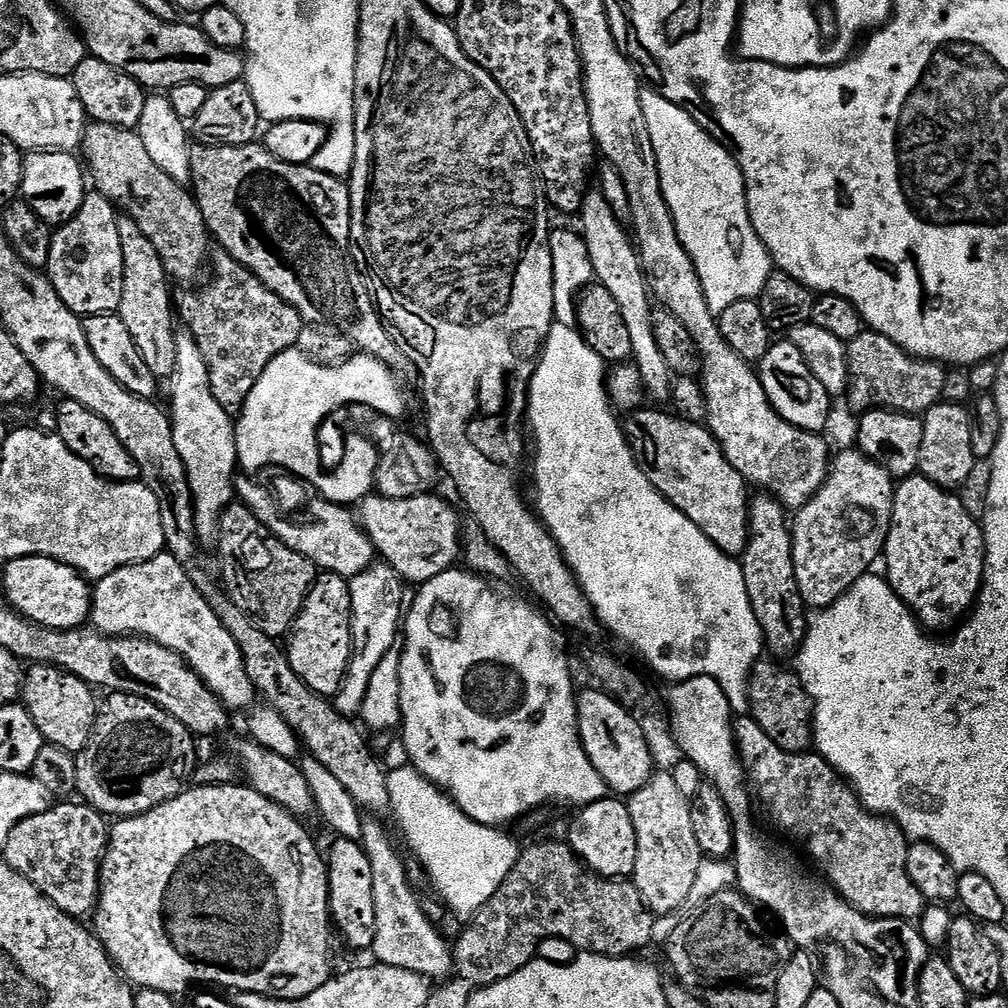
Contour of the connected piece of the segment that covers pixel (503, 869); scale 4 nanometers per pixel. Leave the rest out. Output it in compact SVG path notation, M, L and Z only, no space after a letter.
M405 766L405 768L391 769L388 772L388 789L392 803L391 815L396 815L396 820L400 823L413 854L420 859L420 864L428 871L433 886L440 891L439 899L451 911L453 908L458 915L464 916L463 918L471 917L486 902L490 902L490 898L500 889L502 882L508 879L510 870L520 857L521 845L516 845L504 833L507 831L499 827L474 822L453 802L451 796L428 781L417 768Z

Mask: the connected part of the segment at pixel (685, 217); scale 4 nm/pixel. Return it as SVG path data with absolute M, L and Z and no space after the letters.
M653 91L651 95L656 105L646 112L648 141L654 146L676 233L696 267L710 310L723 314L735 303L755 301L774 265L750 222L744 175L735 155L702 130L682 106L665 100L661 92Z

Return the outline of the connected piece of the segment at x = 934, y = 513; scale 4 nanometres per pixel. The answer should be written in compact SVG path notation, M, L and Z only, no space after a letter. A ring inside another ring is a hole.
M919 474L905 477L895 485L893 516L888 540L884 546L882 564L888 567L888 585L915 612L916 619L925 629L951 629L973 611L980 595L980 586L984 582L984 529L978 523L977 517L975 520L968 513L967 506L949 489L939 488L937 484Z

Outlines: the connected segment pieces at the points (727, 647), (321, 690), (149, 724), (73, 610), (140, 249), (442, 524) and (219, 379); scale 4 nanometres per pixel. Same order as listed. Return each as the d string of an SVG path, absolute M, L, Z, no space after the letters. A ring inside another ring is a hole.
M560 322L553 323L548 340L544 344L544 351L540 353L540 359L536 365L536 373L532 375L532 384L528 388L528 410L526 413L526 428L530 433L530 440L536 443L536 457L531 457L530 468L532 464L532 496L530 492L530 500L534 505L534 511L539 516L540 521L548 527L548 533L556 539L558 546L560 547L560 553L564 556L565 562L572 568L572 573L576 575L577 580L580 581L580 589L586 594L586 598L592 604L592 610L596 613L596 619L601 625L604 624L621 640L624 644L629 644L662 679L668 680L667 682L679 682L681 680L689 680L695 676L709 676L714 678L721 686L722 690L726 694L726 698L730 702L733 713L744 714L749 711L750 705L748 703L748 682L752 678L752 667L756 665L756 661L761 659L762 653L765 651L764 634L761 630L758 622L758 618L755 617L754 610L751 608L750 598L747 596L746 579L743 578L743 570L741 568L741 561L739 559L728 556L725 552L720 551L720 548L714 542L710 542L710 538L706 538L706 534L702 534L702 530L698 530L698 526L694 526L694 522L690 522L690 518L686 518L686 514L682 514L682 510L678 510L661 492L656 489L653 484L648 480L648 476L643 470L641 470L638 458L632 453L632 448L628 444L628 437L625 429L622 427L622 420L619 420L615 416L617 413L614 411L614 405L608 394L608 386L606 383L606 362L599 354L592 349L583 336L580 335L579 331L571 323L560 324Z
M333 572L317 575L287 637L286 651L294 674L298 674L310 690L325 698L335 697L352 661L352 607L345 577Z
M109 691L96 713L96 721L88 745L79 753L76 762L76 792L89 808L105 818L137 816L162 806L185 791L184 779L197 767L196 744L193 733L178 718L159 708L153 700L134 692Z
M23 556L3 565L2 594L20 615L43 628L78 628L89 623L92 593L89 581L76 569L45 556Z
M121 215L118 222L123 260L122 302L118 315L130 330L135 346L142 354L146 366L150 367L150 372L158 380L169 379L173 377L175 370L176 316L174 300L173 297L172 300L170 298L170 278L165 270L164 259L158 254L154 244L142 234L141 227L131 216Z
M373 494L365 496L358 505L360 527L376 547L379 559L412 586L422 585L430 578L438 578L438 574L448 571L462 556L460 516L442 497L436 495L391 500Z
M220 250L217 253L216 281L201 292L184 292L180 300L178 296L178 316L193 332L198 349L202 352L209 368L210 386L213 388L214 397L224 408L239 410L244 407L246 398L250 390L254 390L258 378L262 378L262 370L270 366L273 358L288 348L297 347L300 331L303 330L306 321L297 308L271 292L254 273L236 261L231 252Z

